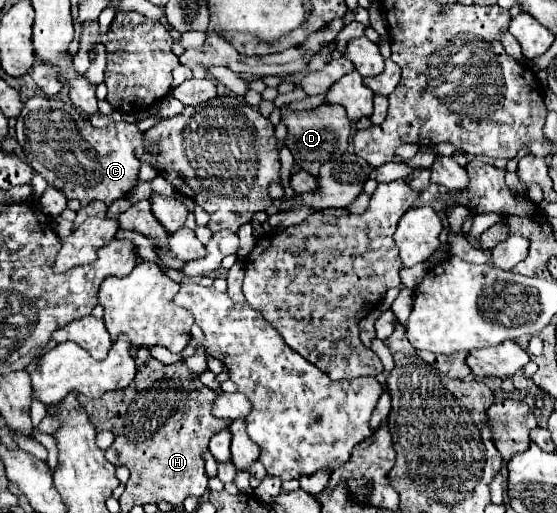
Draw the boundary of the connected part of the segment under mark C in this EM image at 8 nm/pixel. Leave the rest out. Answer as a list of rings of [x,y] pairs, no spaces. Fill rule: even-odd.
[[[35,96],[29,98],[17,118],[17,140],[23,148],[27,164],[41,174],[49,186],[57,188],[65,194],[65,198],[77,198],[81,206],[87,206],[93,200],[101,200],[111,204],[113,200],[125,198],[139,182],[139,158],[135,156],[135,148],[143,144],[143,132],[137,124],[131,122],[113,122],[105,128],[93,128],[85,116],[79,116],[77,108],[71,102],[57,98]]]

